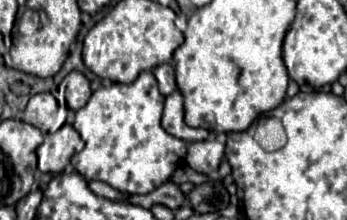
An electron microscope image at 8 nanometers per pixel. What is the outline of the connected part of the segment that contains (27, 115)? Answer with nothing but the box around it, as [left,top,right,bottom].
[24,92,76,133]

